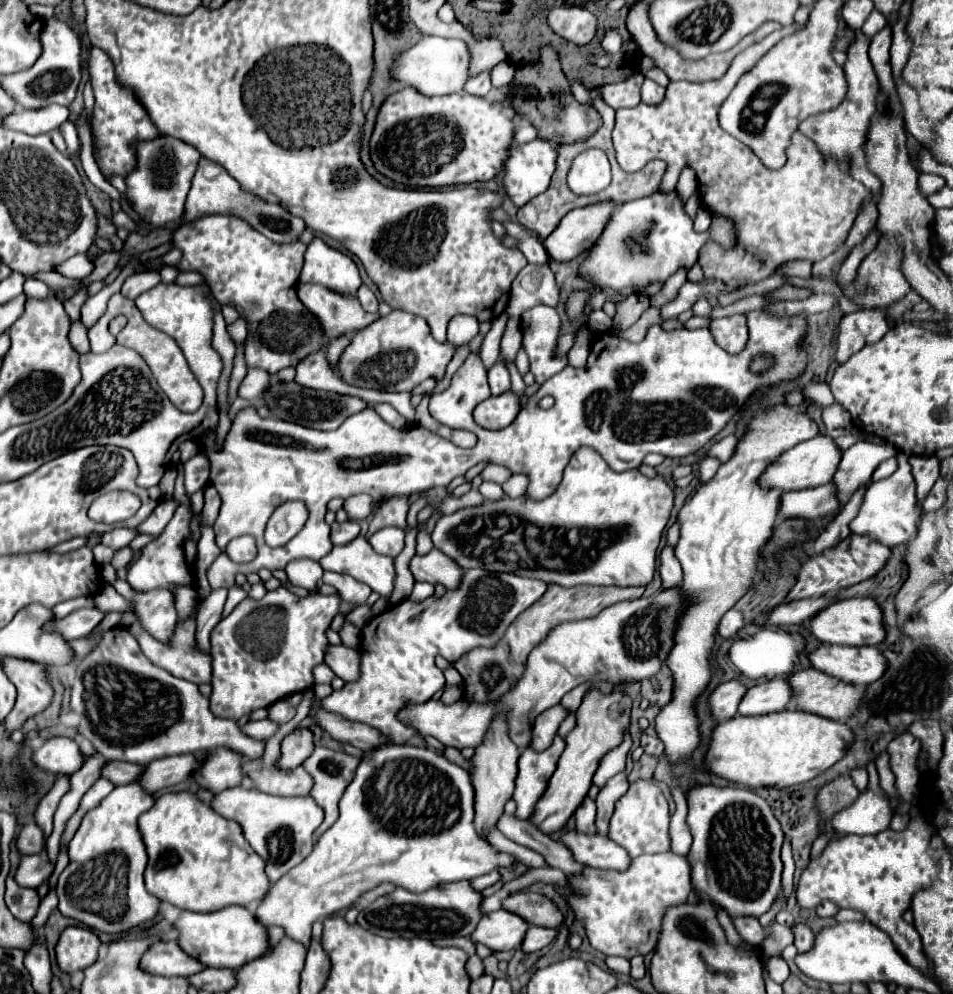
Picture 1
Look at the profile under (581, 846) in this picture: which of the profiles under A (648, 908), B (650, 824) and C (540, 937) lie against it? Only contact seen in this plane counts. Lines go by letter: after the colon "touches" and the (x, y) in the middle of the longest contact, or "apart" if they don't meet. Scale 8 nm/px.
A: touches (610, 869)
B: touches (621, 846)
C: apart

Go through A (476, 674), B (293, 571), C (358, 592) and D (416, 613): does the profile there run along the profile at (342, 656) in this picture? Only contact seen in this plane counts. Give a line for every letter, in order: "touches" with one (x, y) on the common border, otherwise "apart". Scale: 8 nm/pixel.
A: apart
B: apart
C: apart
D: touches (359, 668)

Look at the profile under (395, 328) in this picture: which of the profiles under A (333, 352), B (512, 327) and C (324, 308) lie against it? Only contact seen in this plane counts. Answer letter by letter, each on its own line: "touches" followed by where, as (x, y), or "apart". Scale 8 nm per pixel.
A: touches (343, 349)
B: apart
C: touches (366, 326)

